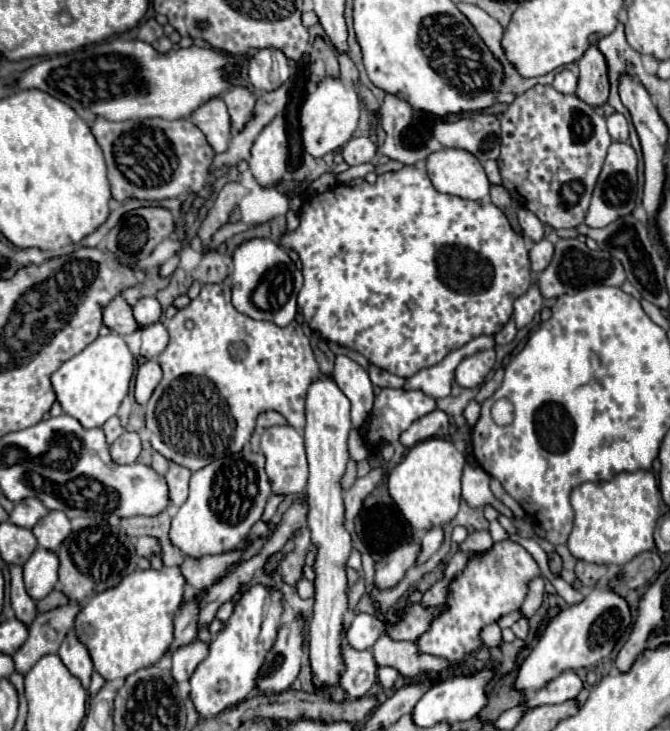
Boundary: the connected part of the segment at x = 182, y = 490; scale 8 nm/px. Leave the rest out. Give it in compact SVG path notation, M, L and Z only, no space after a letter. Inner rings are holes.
M170 462L168 466L168 472L166 472L166 484L168 484L168 490L170 490L170 500L172 500L172 506L182 506L186 500L188 500L188 482L190 482L190 470L176 464L176 462Z

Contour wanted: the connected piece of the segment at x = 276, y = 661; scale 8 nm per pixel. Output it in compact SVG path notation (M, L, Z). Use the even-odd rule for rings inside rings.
M296 620L292 626L278 632L276 642L260 668L256 688L270 696L286 692L300 672L302 654L302 622Z

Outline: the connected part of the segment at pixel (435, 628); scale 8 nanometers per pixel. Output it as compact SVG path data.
M498 542L490 550L476 554L460 576L450 586L448 610L436 618L426 634L418 638L422 652L448 658L464 660L480 644L480 628L496 622L500 616L514 612L522 606L528 592L528 582L540 576L540 568L534 558L516 542Z

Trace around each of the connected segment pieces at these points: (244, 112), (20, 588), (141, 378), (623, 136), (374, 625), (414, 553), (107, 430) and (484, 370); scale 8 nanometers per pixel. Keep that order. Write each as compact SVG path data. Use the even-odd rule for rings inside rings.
M234 86L222 94L222 100L228 106L232 132L242 132L244 126L254 118L254 108L258 100L256 92L248 86Z
M12 564L10 566L10 576L12 576L10 578L10 602L12 602L12 608L16 612L16 618L22 620L26 626L30 626L34 616L36 616L36 606L34 606L34 600L24 590L22 566Z
M146 360L136 374L136 400L140 404L146 404L154 392L154 388L162 380L162 368L156 360Z
M612 114L606 118L608 132L614 142L628 142L628 122L622 114Z
M356 614L350 630L346 634L348 644L352 644L354 648L360 650L370 650L374 646L374 642L386 634L386 620L380 620L376 614Z
M404 544L396 550L392 550L388 556L384 556L374 566L374 580L372 586L376 590L390 590L398 586L406 574L406 570L416 562L420 552L418 544Z
M112 416L112 418L102 426L102 430L104 430L104 434L106 434L108 444L112 444L112 442L124 432L124 426L122 426L122 422L120 422L118 416Z
M482 350L476 352L472 356L466 356L454 372L454 380L462 386L462 388L476 388L484 382L486 374L492 370L494 366L494 350Z

